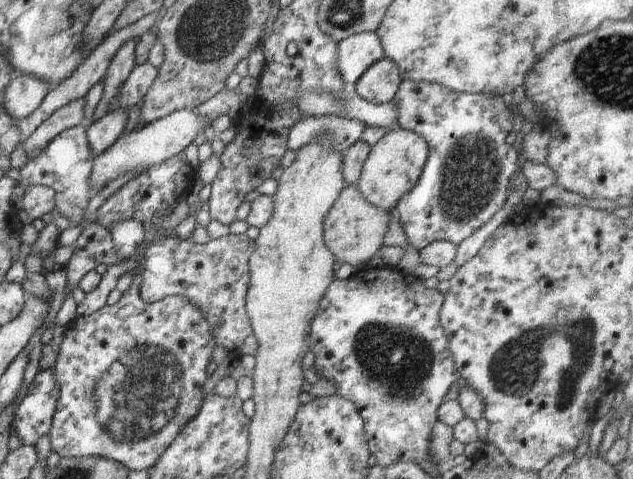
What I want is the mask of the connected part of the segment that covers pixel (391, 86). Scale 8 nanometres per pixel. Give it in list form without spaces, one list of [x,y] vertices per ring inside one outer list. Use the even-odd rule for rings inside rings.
[[[379,59],[354,84],[357,94],[367,102],[380,105],[394,100],[402,83],[398,66],[391,59]]]

